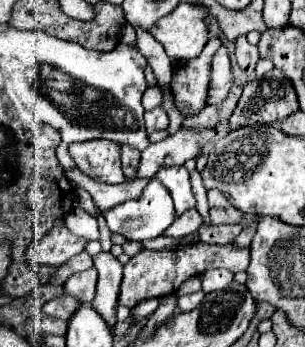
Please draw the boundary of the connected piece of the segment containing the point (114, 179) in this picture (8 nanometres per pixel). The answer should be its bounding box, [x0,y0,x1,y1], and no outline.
[69,139,123,183]

